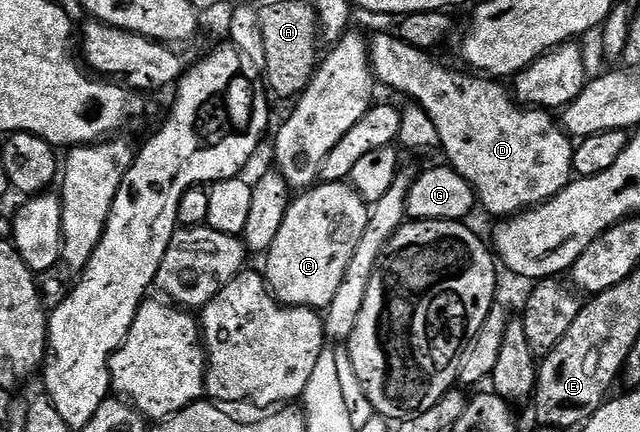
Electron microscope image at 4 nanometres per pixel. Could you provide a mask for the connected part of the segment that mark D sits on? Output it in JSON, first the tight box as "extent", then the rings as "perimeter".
{"extent":[370,33,574,219],"perimeter":[[[380,33],[375,38],[374,36],[370,41],[370,56],[372,59],[372,72],[381,86],[389,85],[392,89],[397,89],[400,93],[405,93],[408,99],[411,99],[415,104],[421,105],[426,111],[426,115],[430,115],[430,123],[434,123],[434,127],[438,131],[438,139],[440,140],[439,148],[444,149],[444,153],[448,156],[447,164],[455,169],[458,175],[462,175],[462,179],[466,179],[472,184],[472,189],[476,192],[479,204],[484,205],[484,209],[488,213],[493,213],[496,219],[507,219],[515,214],[523,213],[525,209],[535,209],[537,205],[541,205],[543,201],[548,201],[554,195],[558,195],[568,182],[573,180],[574,170],[572,168],[572,154],[574,152],[573,138],[569,137],[564,132],[561,122],[556,121],[551,112],[535,107],[525,107],[516,100],[511,92],[508,93],[503,89],[499,80],[493,79],[487,75],[469,75],[467,72],[459,73],[456,69],[447,69],[440,61],[435,61],[432,58],[431,52],[423,49],[416,49],[410,43],[401,41],[399,36],[388,33]]]}

